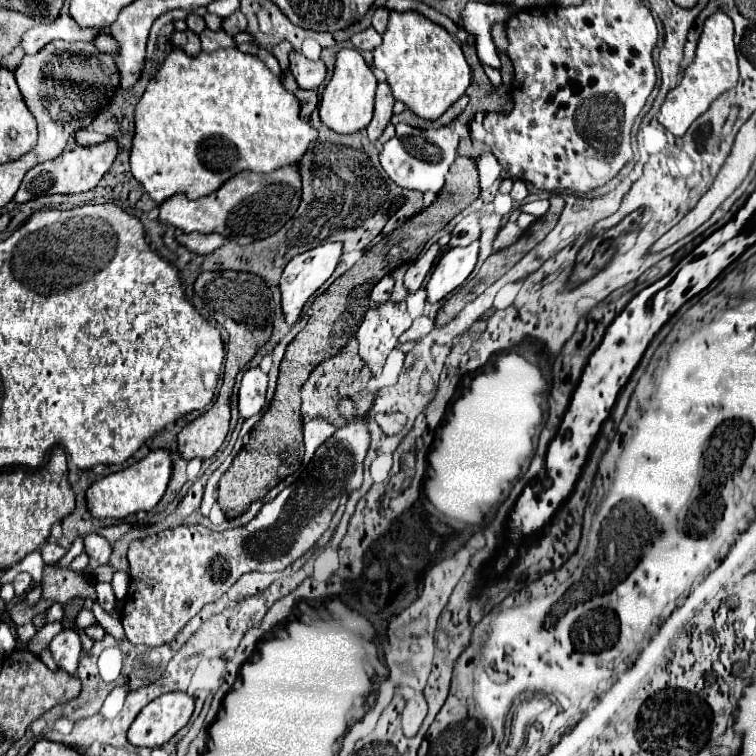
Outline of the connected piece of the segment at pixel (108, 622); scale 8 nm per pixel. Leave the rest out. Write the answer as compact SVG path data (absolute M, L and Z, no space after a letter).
M97 602L93 604L92 612L96 620L104 627L108 634L118 641L125 639L125 633L120 619L111 617Z

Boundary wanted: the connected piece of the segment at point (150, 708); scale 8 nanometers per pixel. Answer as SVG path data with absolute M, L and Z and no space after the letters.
M183 691L163 693L141 709L137 719L131 723L127 739L135 747L161 747L181 727L187 725L193 713L193 697Z

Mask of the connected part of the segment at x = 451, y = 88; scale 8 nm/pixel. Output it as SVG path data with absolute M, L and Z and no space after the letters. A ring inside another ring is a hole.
M389 11L389 25L383 33L383 43L373 51L375 67L381 69L387 75L387 83L395 95L397 101L403 101L407 109L411 109L415 115L427 121L439 119L469 87L471 83L471 67L463 57L461 45L443 29L441 25L433 23L419 11Z

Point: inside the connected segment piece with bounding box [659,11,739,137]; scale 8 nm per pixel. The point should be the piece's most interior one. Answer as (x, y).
(714, 71)

